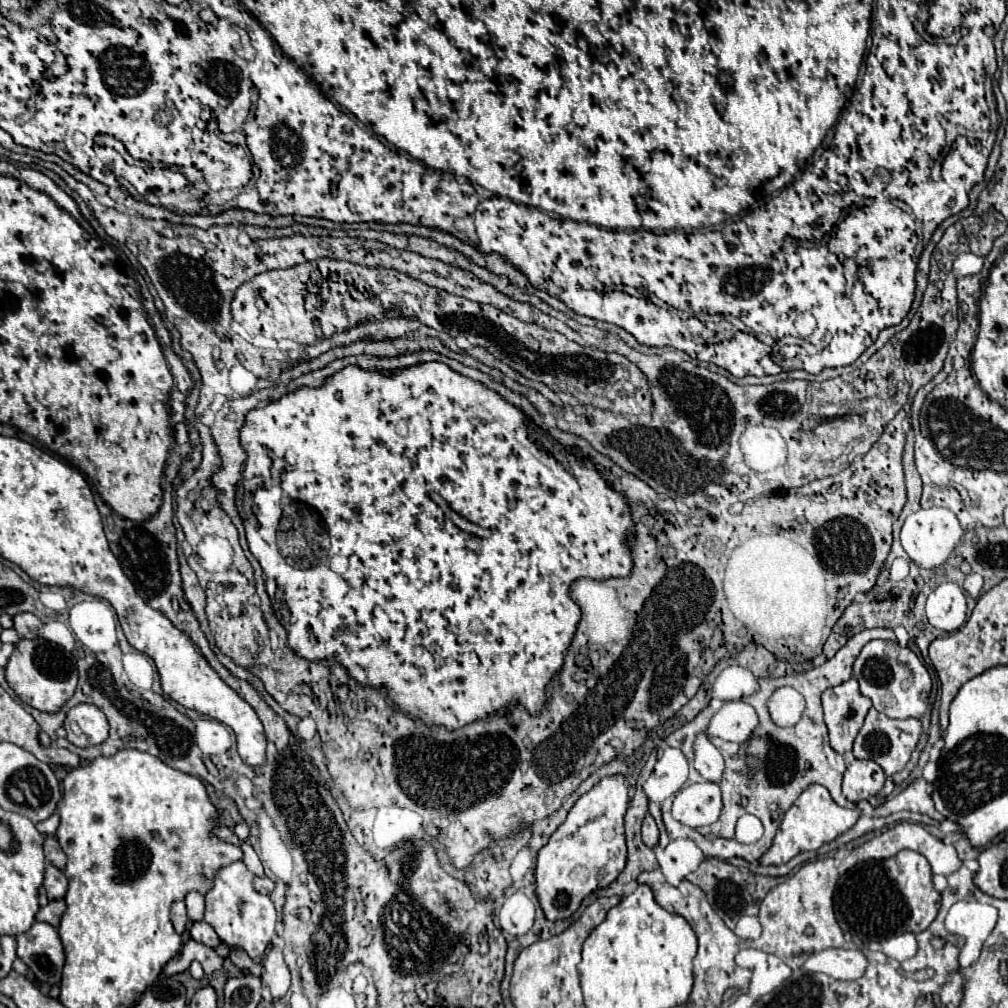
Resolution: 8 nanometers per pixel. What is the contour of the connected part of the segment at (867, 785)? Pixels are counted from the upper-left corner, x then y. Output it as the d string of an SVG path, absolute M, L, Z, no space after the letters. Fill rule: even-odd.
M852 760L844 772L842 794L852 800L870 800L884 786L886 774L874 760Z

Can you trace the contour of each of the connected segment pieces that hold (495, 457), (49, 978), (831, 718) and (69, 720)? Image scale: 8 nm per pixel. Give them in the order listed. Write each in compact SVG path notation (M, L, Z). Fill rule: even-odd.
M422 362L416 366L382 372L364 370L360 366L348 364L342 370L334 372L330 378L326 378L318 388L300 386L298 390L284 394L280 400L270 400L264 408L250 410L240 428L240 446L246 452L246 462L242 478L238 482L238 512L246 528L250 552L258 558L264 570L266 586L278 586L278 590L282 592L278 602L286 608L288 620L280 620L280 624L288 632L288 646L294 650L296 656L304 660L338 662L346 668L350 678L364 688L384 688L388 702L398 712L426 726L442 726L448 732L454 732L458 728L464 728L466 724L486 720L494 714L506 716L516 706L524 706L530 716L538 716L542 712L542 706L548 702L546 686L562 670L564 658L568 654L568 648L574 640L582 616L578 604L572 602L568 594L572 582L582 576L588 576L592 580L626 578L632 574L634 568L632 512L624 494L618 492L604 478L604 474L596 468L596 462L592 458L574 456L574 452L566 448L562 454L558 454L554 446L540 444L530 434L530 426L526 424L526 416L520 408L504 400L486 384L452 370L442 362ZM432 492L438 492L458 516L484 528L486 534L476 536L472 532L462 530L444 516L438 504L434 504L434 532L430 522L426 528L424 510L430 510ZM316 510L320 510L322 516L318 516ZM322 522L324 526L328 526L330 536L322 528L316 528L322 526ZM328 550L334 556L348 558L348 570L344 574L334 574L330 570Z
M34 922L28 932L16 936L18 958L34 972L40 982L58 984L64 966L64 950L56 928Z
M850 678L822 692L822 708L830 734L830 746L838 754L850 754L852 742L872 708L870 698L862 696L858 680Z
M78 704L66 712L64 730L68 742L78 748L94 746L106 740L108 720L94 704Z

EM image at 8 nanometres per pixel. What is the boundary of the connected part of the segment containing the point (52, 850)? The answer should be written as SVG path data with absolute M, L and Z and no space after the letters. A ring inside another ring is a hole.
M46 836L46 838L44 838L44 856L46 856L54 866L58 866L60 870L62 870L64 864L66 864L66 854L62 852L62 848L60 848L60 844L58 844L58 840L56 840L54 836Z

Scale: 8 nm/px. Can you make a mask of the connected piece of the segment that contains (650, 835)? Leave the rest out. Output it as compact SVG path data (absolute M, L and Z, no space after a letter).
M650 814L644 818L644 824L642 824L642 840L648 848L654 848L658 844L658 828Z

